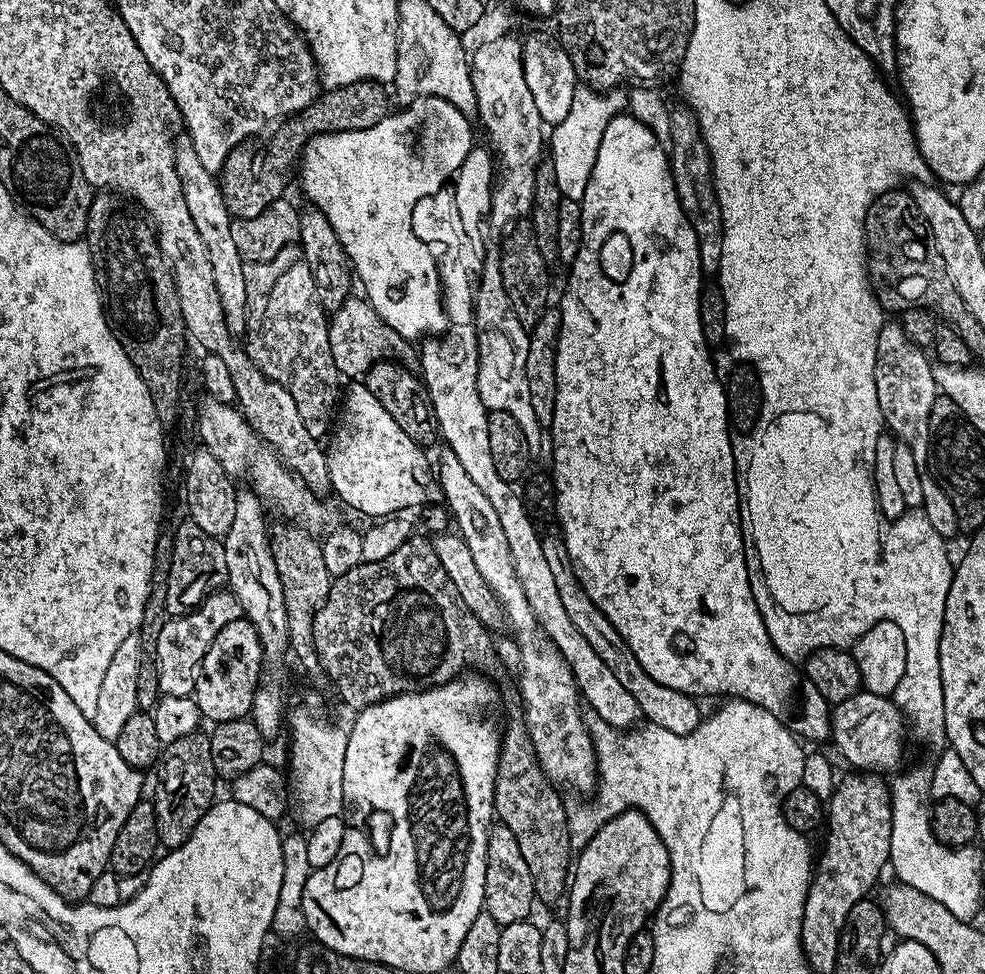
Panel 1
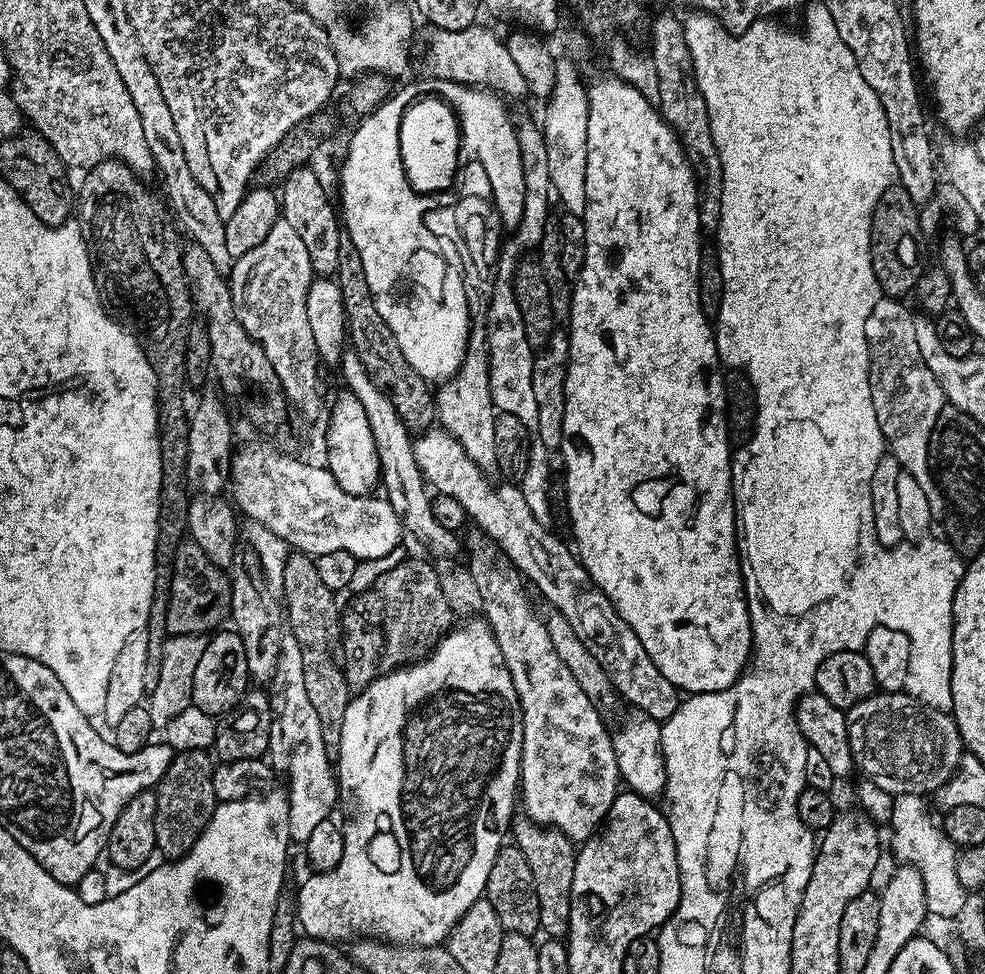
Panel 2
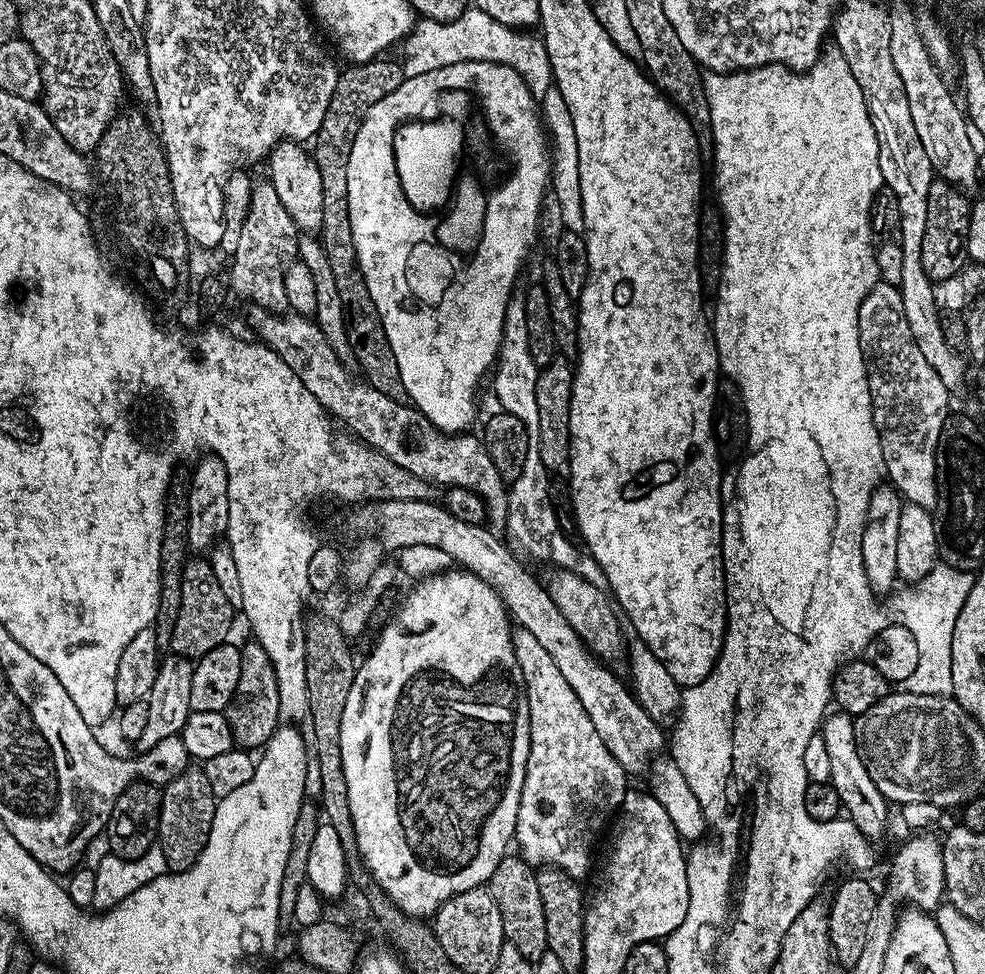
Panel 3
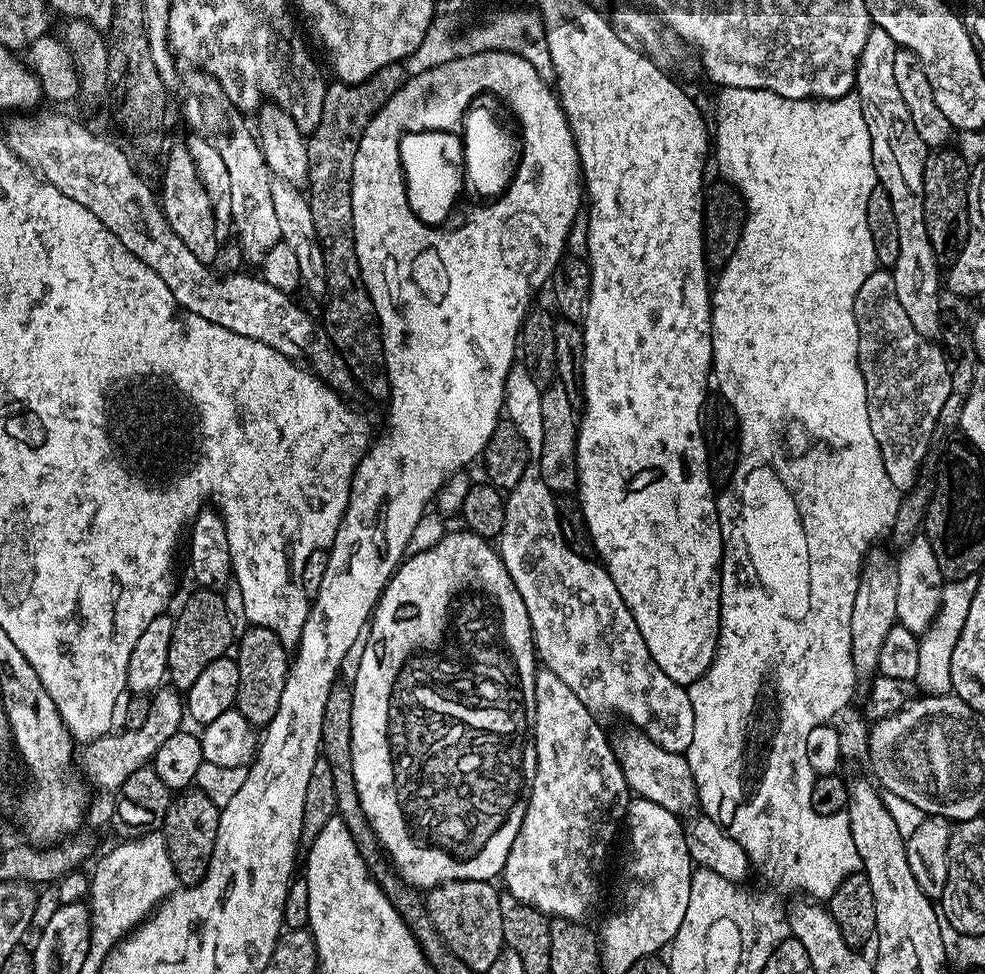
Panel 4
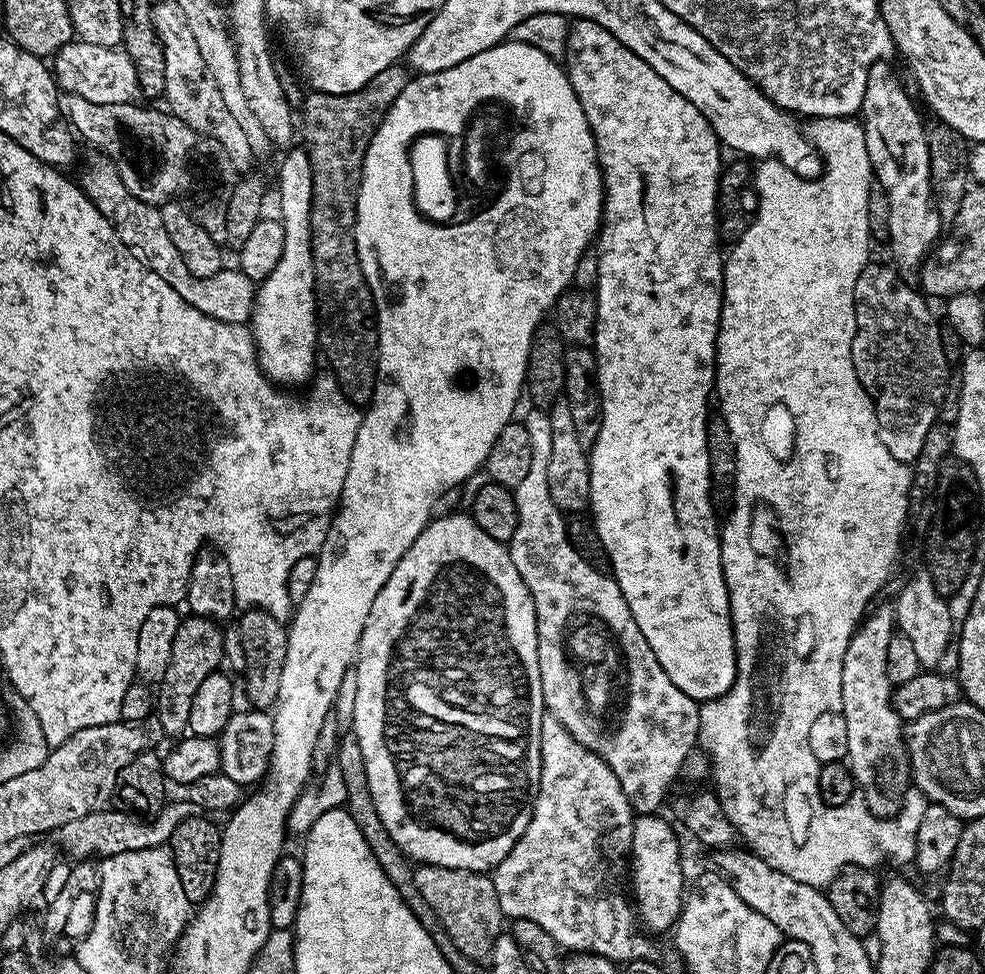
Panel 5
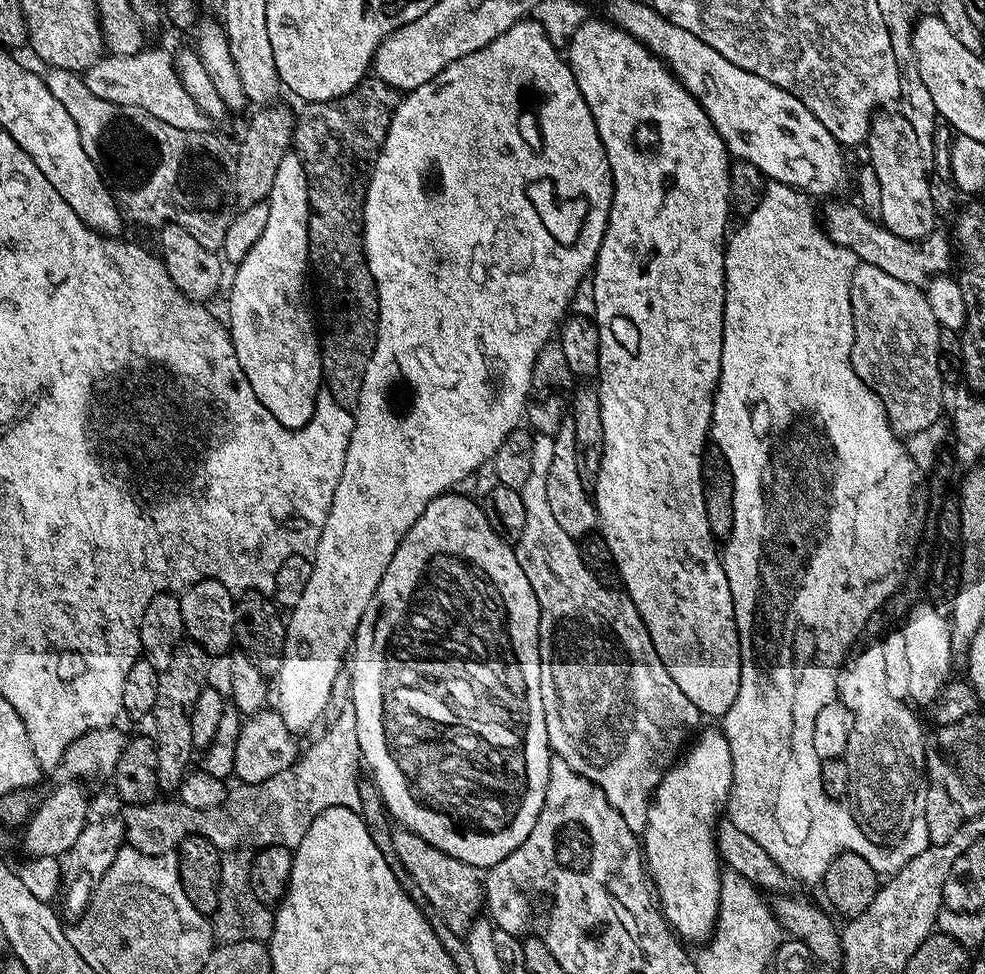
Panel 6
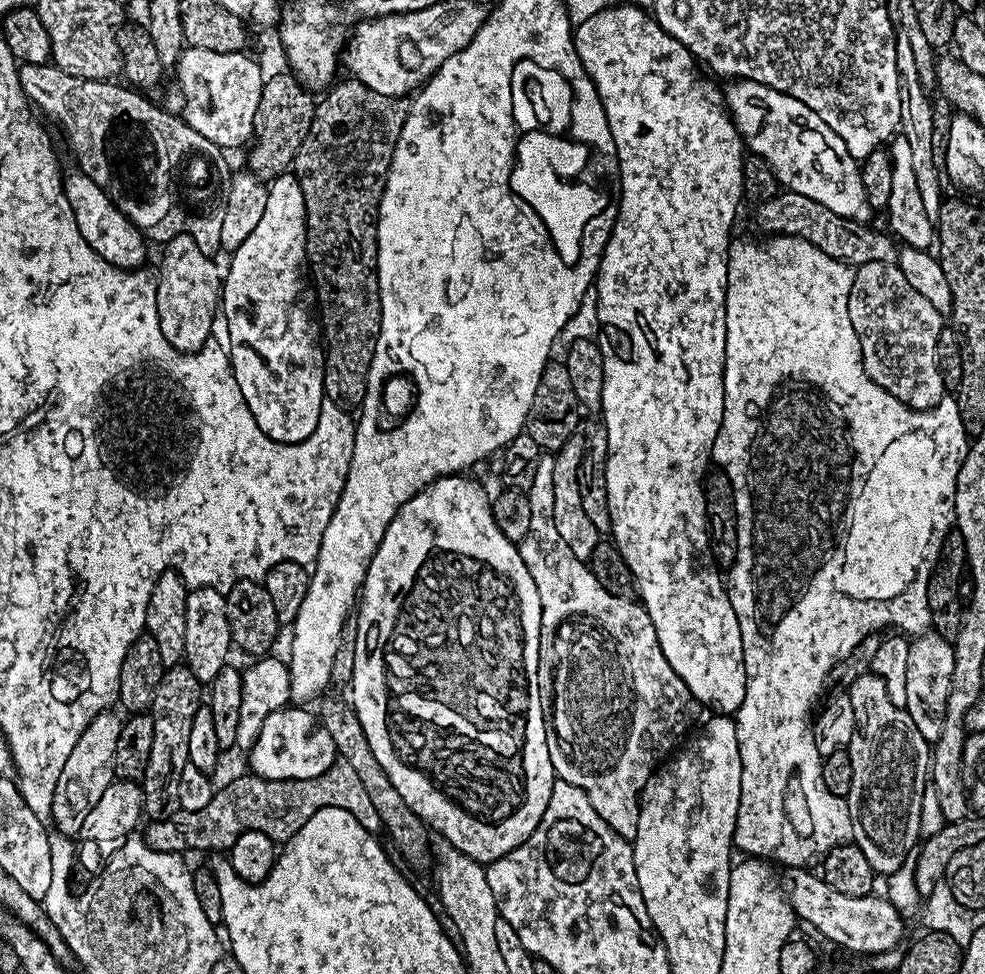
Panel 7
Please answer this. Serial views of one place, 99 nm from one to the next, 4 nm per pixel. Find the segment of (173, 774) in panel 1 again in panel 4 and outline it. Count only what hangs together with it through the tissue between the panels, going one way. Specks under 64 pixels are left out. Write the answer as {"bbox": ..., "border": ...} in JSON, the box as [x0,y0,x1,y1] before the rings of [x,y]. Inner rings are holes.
{"bbox":[162,790,220,886],"border":[[[184,790],[173,799],[172,805],[166,810],[162,831],[166,850],[170,854],[170,862],[174,866],[177,881],[181,885],[191,886],[202,882],[210,866],[214,842],[218,838],[220,809],[199,790]]]}

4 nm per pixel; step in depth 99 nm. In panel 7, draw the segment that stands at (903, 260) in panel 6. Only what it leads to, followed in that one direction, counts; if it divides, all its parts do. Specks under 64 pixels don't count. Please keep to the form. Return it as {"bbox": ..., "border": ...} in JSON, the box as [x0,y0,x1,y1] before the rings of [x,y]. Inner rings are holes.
{"bbox":[755,191,898,266],"border":[[[781,191],[765,204],[759,205],[755,212],[756,220],[765,228],[765,233],[801,236],[806,242],[818,246],[818,250],[830,254],[830,258],[843,260],[849,266],[859,266],[866,262],[897,263],[898,248],[897,245],[892,245],[887,231],[875,232],[868,224],[842,218],[842,214],[834,214],[834,210],[826,210],[822,202],[814,202],[814,198],[806,198],[806,194]]]}

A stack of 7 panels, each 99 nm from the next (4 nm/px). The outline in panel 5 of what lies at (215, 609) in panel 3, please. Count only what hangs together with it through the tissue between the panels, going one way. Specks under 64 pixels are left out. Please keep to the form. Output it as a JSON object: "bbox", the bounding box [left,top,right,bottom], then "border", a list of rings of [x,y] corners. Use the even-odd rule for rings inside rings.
{"bbox":[154,615,224,738],"border":[[[185,615],[178,626],[178,634],[174,634],[174,647],[170,650],[170,666],[166,666],[166,674],[158,682],[154,692],[154,712],[164,723],[164,732],[171,738],[180,738],[188,732],[190,722],[190,706],[194,703],[194,693],[202,681],[212,672],[221,667],[224,660],[224,634],[221,625],[215,620],[208,620],[204,616]]]}

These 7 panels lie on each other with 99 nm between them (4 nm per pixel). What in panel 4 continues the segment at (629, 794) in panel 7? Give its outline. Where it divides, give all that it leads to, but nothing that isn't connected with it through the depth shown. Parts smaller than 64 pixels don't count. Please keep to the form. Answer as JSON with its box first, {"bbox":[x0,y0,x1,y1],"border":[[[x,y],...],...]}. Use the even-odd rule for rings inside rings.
{"bbox":[498,362,694,753],"border":[[[522,362],[513,364],[510,374],[506,378],[506,386],[504,387],[504,412],[507,419],[514,426],[518,426],[522,438],[528,440],[528,459],[529,463],[526,474],[522,474],[522,482],[518,482],[518,486],[514,486],[507,493],[504,509],[506,510],[506,522],[502,526],[498,537],[498,551],[502,562],[506,566],[506,570],[510,574],[510,578],[514,582],[514,586],[518,590],[518,594],[522,594],[522,602],[526,602],[526,614],[530,618],[530,626],[532,627],[532,639],[536,649],[536,655],[539,663],[543,667],[549,668],[554,674],[558,674],[558,678],[562,678],[562,682],[566,682],[566,686],[570,688],[578,696],[578,698],[586,705],[593,714],[601,714],[600,712],[616,712],[629,720],[633,729],[639,730],[647,734],[656,745],[662,746],[663,749],[671,752],[687,753],[690,743],[694,738],[694,712],[693,706],[690,705],[690,698],[687,689],[665,674],[649,652],[646,646],[646,638],[642,638],[642,630],[638,630],[638,622],[634,622],[634,614],[630,614],[630,610],[626,606],[626,602],[622,602],[622,594],[618,594],[618,586],[614,586],[614,582],[610,578],[610,574],[604,569],[604,565],[595,559],[587,560],[578,554],[574,554],[574,550],[570,550],[570,546],[566,546],[566,542],[562,538],[562,530],[558,526],[558,514],[556,513],[556,496],[546,486],[546,482],[542,482],[542,474],[540,473],[539,463],[542,458],[542,398],[540,397],[542,388],[534,382],[534,378],[530,378],[530,370]]]}

